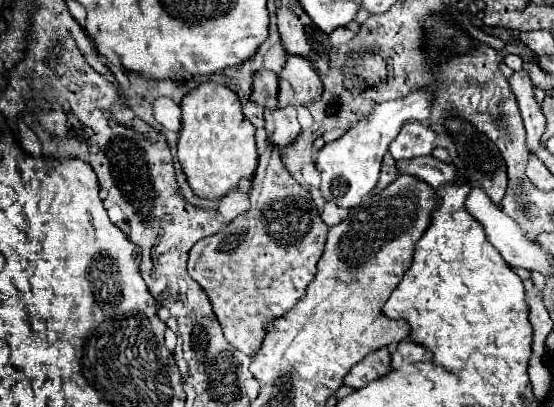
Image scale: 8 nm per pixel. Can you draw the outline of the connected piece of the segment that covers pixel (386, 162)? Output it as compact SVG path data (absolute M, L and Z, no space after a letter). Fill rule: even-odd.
M387 153L383 159L383 167L381 167L381 175L379 175L379 183L375 189L385 189L391 181L395 181L399 177L397 167L395 167L395 159Z

